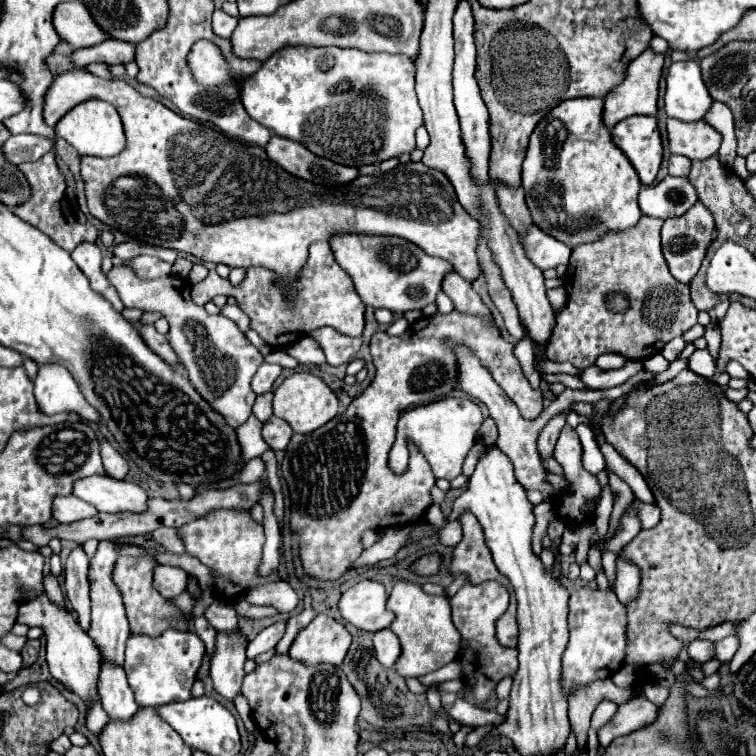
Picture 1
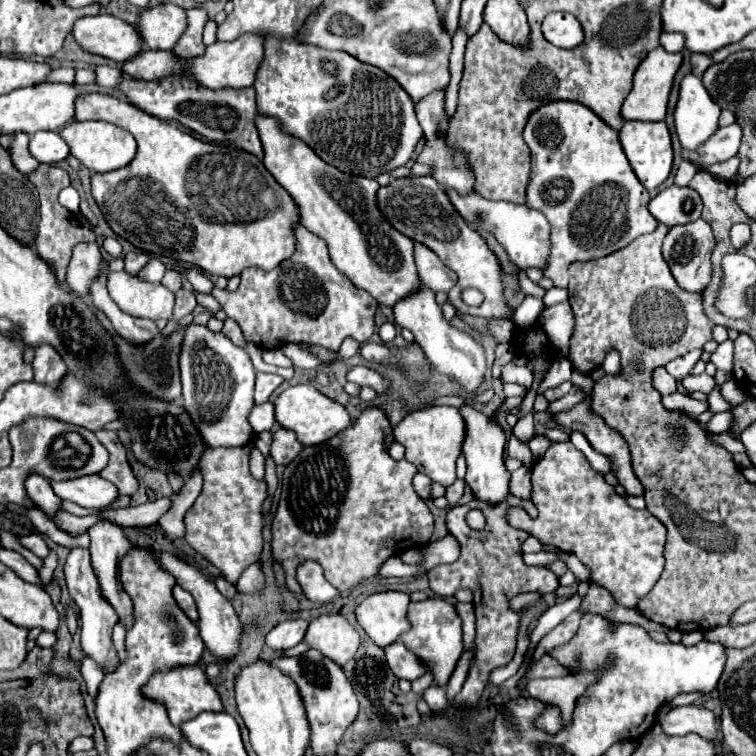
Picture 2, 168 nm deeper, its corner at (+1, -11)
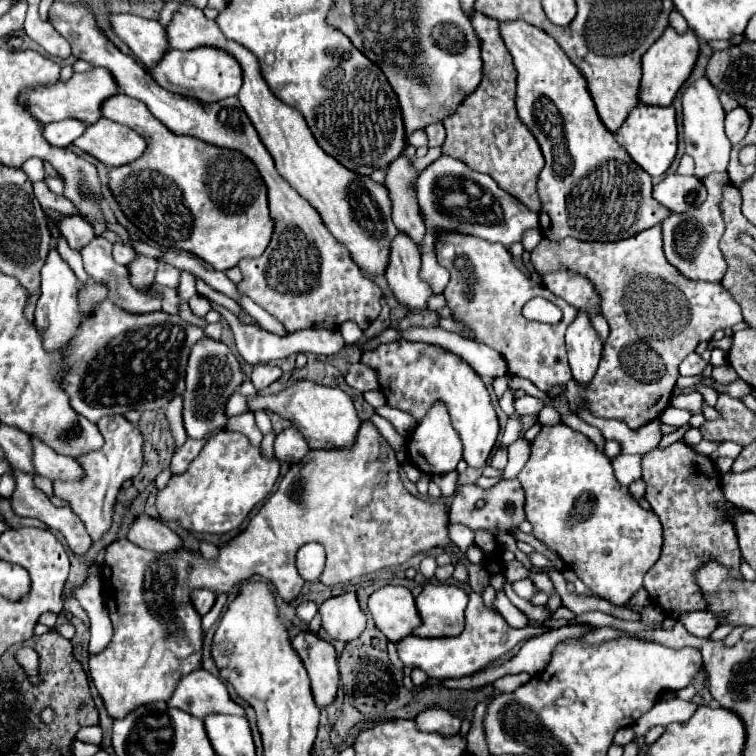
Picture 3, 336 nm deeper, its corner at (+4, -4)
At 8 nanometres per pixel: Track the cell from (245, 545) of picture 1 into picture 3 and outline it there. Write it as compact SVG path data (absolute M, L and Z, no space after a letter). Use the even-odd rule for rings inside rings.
M220 431L208 439L184 475L172 477L168 485L158 491L156 507L164 521L176 521L188 531L226 535L238 529L250 511L272 493L278 473L278 459L264 459L260 447L252 447L242 433Z

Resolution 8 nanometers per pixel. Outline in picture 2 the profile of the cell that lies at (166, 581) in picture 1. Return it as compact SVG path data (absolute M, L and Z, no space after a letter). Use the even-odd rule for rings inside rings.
M175 586L173 596L175 596L177 604L183 608L183 612L185 612L185 614L187 614L187 616L189 616L193 622L197 622L197 620L199 620L199 612L197 612L197 604L195 604L193 596L191 596L187 590L179 588L179 586Z

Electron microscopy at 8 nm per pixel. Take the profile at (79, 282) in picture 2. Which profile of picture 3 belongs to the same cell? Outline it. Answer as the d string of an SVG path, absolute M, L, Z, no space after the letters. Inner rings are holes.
M64 217L64 221L60 223L60 231L66 237L68 245L72 245L72 249L76 249L76 251L80 251L84 245L88 245L88 241L92 241L92 237L96 237L92 225L80 217Z

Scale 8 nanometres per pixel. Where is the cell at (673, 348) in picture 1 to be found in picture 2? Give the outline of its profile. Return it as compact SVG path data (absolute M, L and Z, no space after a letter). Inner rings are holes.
M689 352L687 356L671 360L671 364L667 364L665 368L675 380L683 380L683 378L691 376L691 370L699 362L699 358L701 358L701 352Z

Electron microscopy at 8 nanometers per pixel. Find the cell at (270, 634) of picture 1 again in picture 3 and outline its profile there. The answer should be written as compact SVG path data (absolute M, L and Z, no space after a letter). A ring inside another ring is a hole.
M302 601L298 607L296 607L296 615L304 621L304 623L310 623L314 619L318 611L318 605L314 601Z

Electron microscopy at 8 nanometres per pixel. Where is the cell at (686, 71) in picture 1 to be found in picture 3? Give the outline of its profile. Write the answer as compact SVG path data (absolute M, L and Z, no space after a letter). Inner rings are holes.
M706 77L692 81L682 93L682 125L686 153L696 161L696 177L702 179L710 173L724 173L730 157L730 141L724 135L724 109L718 101L718 91Z

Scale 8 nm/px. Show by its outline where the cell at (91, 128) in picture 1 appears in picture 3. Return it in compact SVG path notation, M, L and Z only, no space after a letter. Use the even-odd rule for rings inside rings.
M100 117L100 121L88 125L88 131L74 141L84 153L96 157L106 167L126 165L144 153L144 139L126 125Z

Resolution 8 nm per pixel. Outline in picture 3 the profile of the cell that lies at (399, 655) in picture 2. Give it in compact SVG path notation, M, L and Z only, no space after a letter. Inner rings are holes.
M474 591L468 593L470 601L466 607L466 629L458 635L458 637L440 637L440 639L422 639L422 637L414 637L408 635L404 639L400 639L396 643L398 649L398 657L400 661L410 667L410 669L422 669L424 673L428 673L432 679L450 679L450 677L464 677L464 675L472 675L482 671L484 667L488 667L492 661L500 659L502 655L506 655L512 647L518 645L518 641L526 641L526 639L541 636L549 633L552 629L544 627L528 626L523 629L514 629L510 627L502 615L490 611L482 597Z

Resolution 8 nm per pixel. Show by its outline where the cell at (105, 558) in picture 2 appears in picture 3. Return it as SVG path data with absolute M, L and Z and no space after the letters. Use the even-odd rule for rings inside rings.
M122 415L102 417L98 421L98 429L104 437L104 447L100 451L92 451L84 457L78 457L78 463L84 467L86 477L82 481L56 481L54 495L68 501L70 509L86 523L86 531L92 541L100 541L104 533L112 527L114 505L118 491L124 481L134 479L142 467L142 435L136 425L128 423Z

